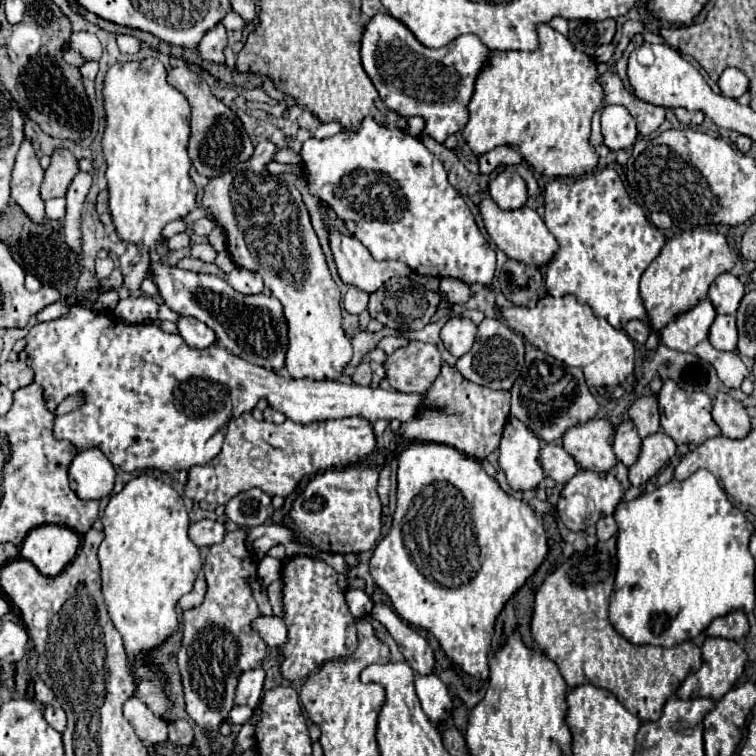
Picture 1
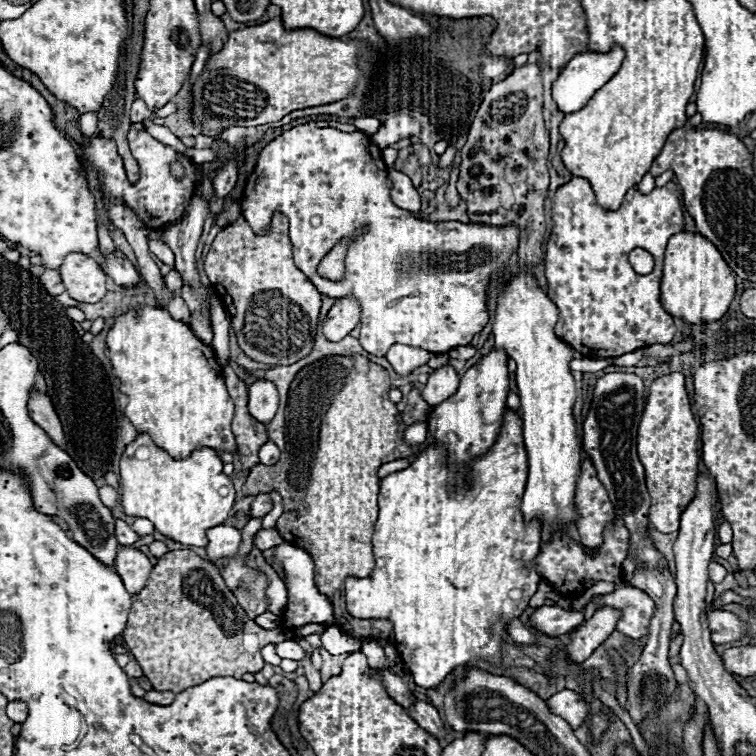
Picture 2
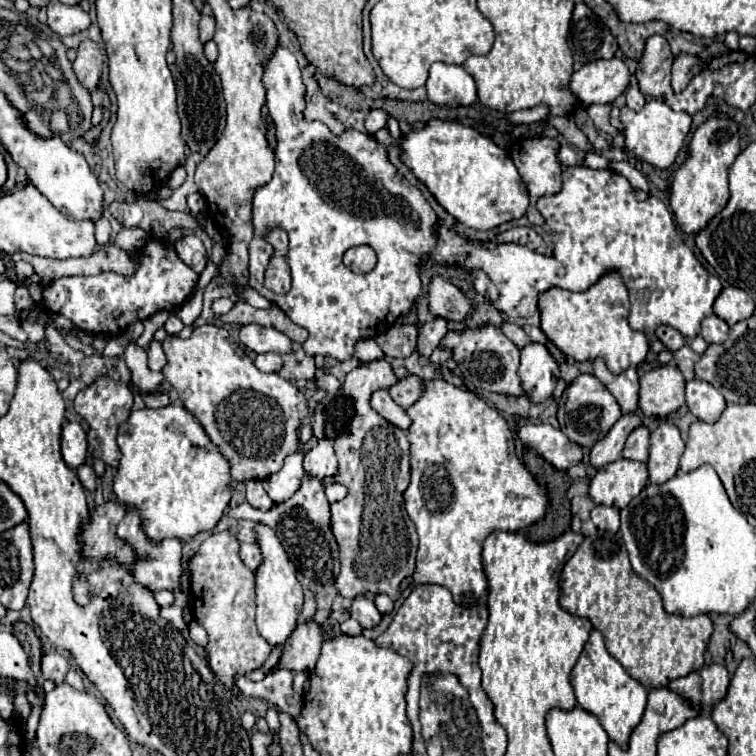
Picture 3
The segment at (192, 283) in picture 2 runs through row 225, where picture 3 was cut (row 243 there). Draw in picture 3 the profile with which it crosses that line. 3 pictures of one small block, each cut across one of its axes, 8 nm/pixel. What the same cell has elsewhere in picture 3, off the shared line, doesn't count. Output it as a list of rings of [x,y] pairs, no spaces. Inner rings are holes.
[[[194,234],[184,236],[182,240],[174,242],[172,246],[176,248],[176,254],[180,256],[180,260],[186,266],[190,266],[196,274],[202,274],[202,270],[206,268],[208,256],[206,256],[206,248],[198,236],[194,236]]]

